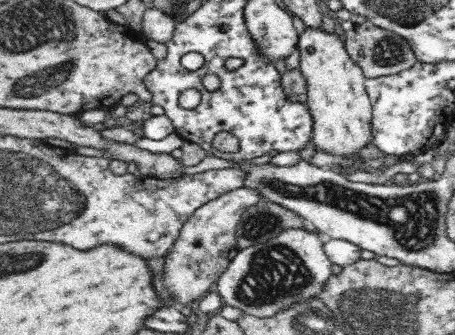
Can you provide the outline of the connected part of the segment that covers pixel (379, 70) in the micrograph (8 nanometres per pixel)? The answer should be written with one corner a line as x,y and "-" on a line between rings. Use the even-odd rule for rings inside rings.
370,21
355,25
344,34
344,44
350,58
363,70
365,77
376,78
396,74
401,70
410,68
416,64
416,53
412,50
410,43
402,38
402,35
394,31
380,28

